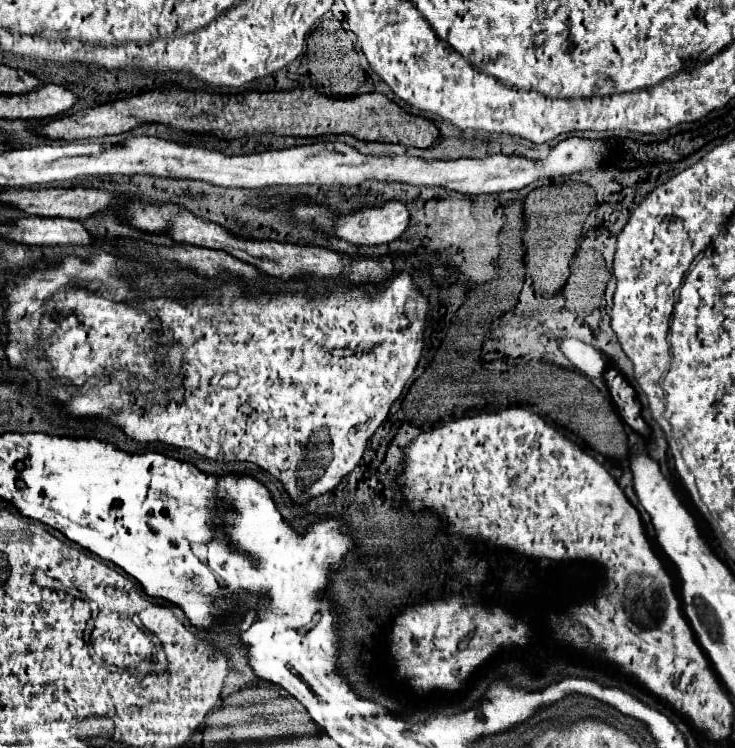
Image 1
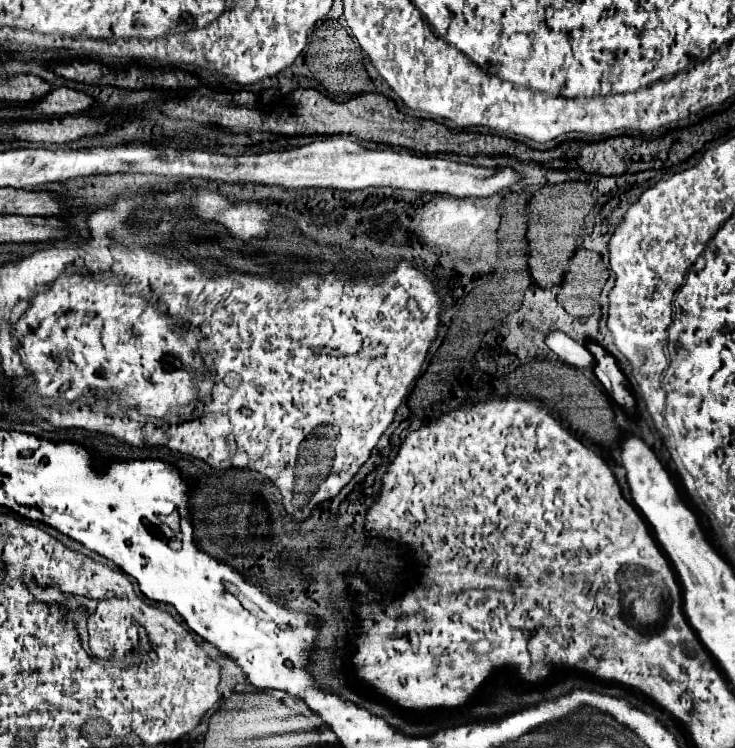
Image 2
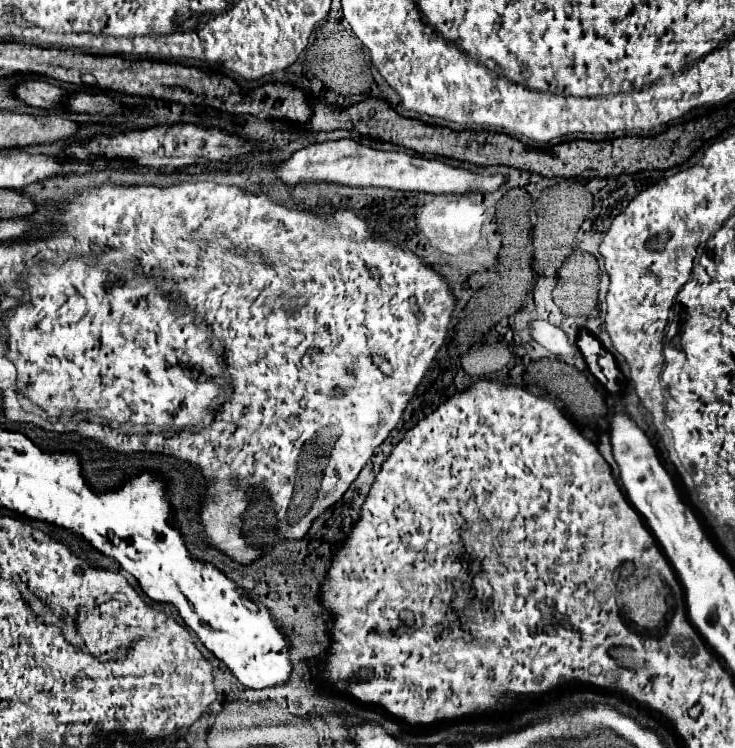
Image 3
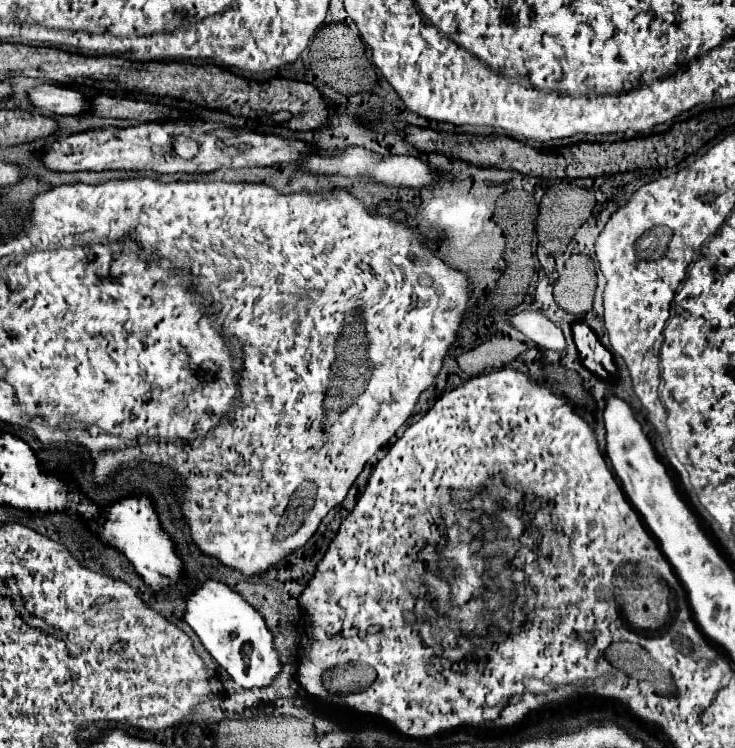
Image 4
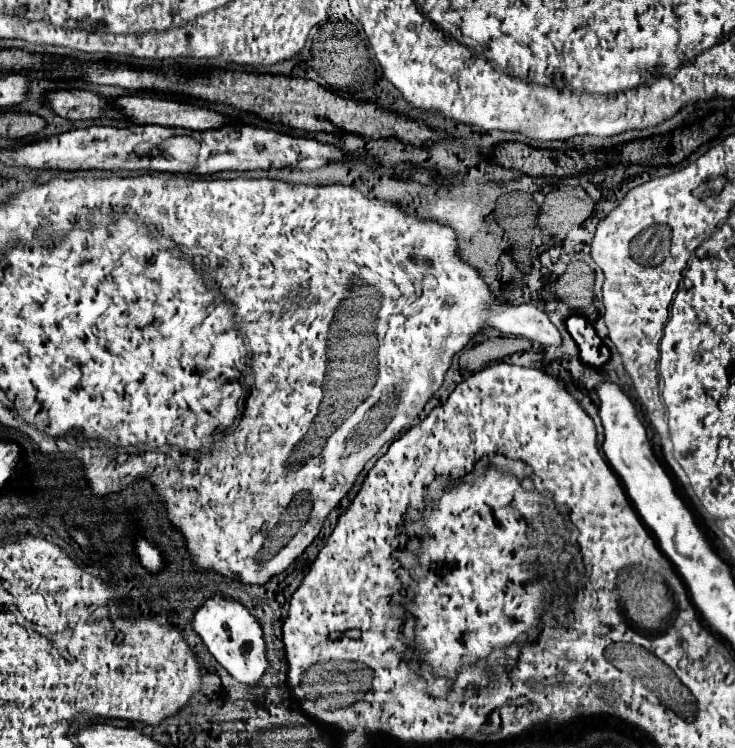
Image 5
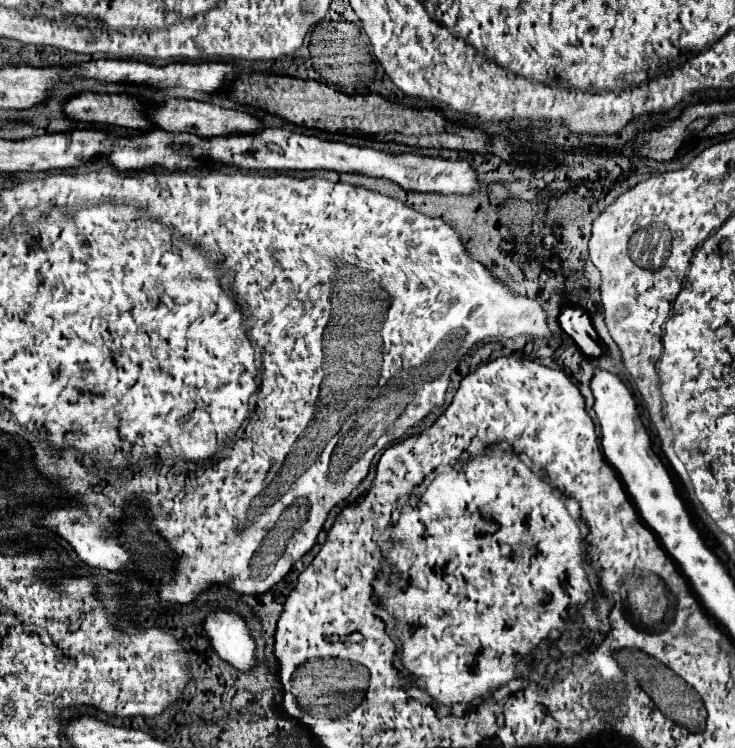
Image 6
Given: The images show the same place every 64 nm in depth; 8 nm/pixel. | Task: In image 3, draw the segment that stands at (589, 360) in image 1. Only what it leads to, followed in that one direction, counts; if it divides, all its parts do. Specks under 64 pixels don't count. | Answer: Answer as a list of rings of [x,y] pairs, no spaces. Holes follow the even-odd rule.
[[[532,320],[528,326],[530,326],[530,336],[550,352],[560,356],[580,356],[578,348],[570,346],[566,334],[548,320]]]

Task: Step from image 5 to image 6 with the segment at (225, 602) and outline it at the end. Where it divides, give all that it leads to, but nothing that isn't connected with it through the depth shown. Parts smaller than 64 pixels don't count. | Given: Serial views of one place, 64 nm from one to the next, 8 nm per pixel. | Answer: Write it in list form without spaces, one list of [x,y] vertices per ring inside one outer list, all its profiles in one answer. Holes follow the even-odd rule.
[[[214,612],[204,622],[204,632],[210,638],[216,654],[236,670],[254,668],[254,638],[240,616],[232,612]]]

